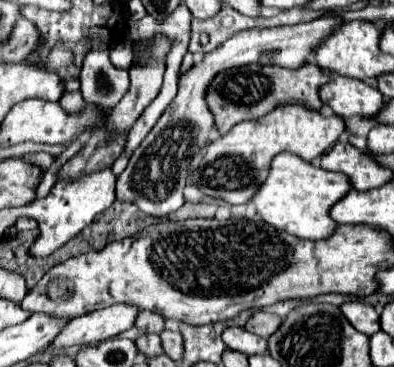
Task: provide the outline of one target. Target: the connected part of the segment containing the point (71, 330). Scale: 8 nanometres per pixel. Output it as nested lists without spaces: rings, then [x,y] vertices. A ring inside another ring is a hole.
[[[115,304],[101,308],[83,316],[73,318],[61,336],[51,342],[51,346],[89,346],[99,344],[101,340],[113,338],[119,332],[129,330],[141,310],[131,304]]]

